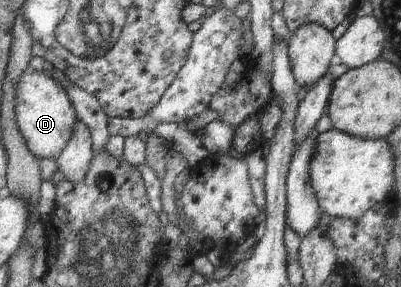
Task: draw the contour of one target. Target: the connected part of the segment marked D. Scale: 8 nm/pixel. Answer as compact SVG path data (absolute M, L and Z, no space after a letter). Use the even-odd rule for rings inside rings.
M42 71L22 73L16 93L17 123L28 150L38 160L57 159L72 138L77 116L68 93L50 76Z

